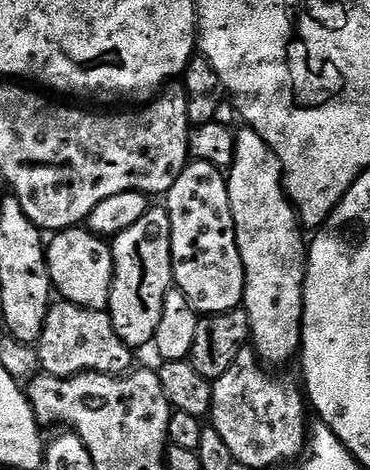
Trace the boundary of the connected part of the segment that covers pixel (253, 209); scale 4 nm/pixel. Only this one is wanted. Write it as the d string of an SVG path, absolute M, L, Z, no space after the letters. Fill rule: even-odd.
M240 129L235 135L233 164L226 171L229 188L229 208L233 208L233 224L237 232L237 248L245 264L245 296L242 309L247 311L251 325L253 349L264 363L287 362L300 353L305 342L305 307L303 285L307 275L308 243L303 242L304 227L296 214L291 199L283 189L283 169L279 157L255 130Z

